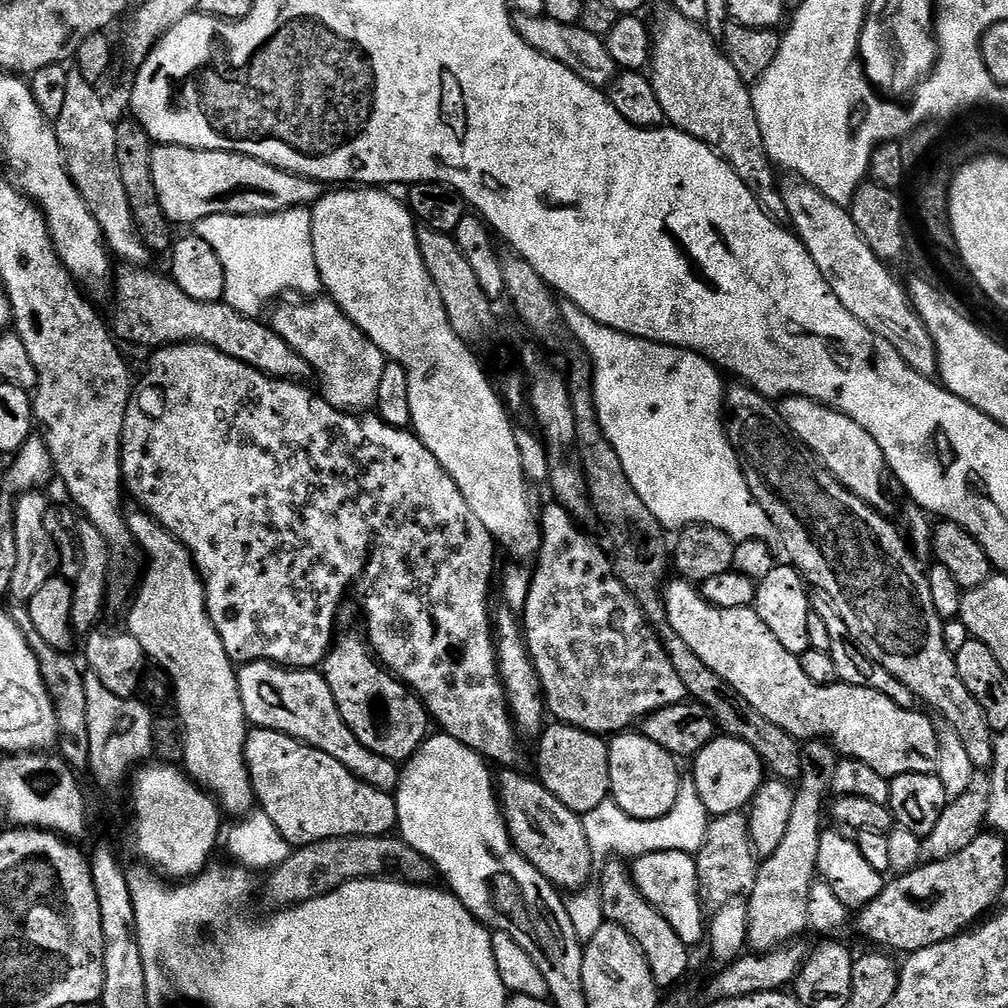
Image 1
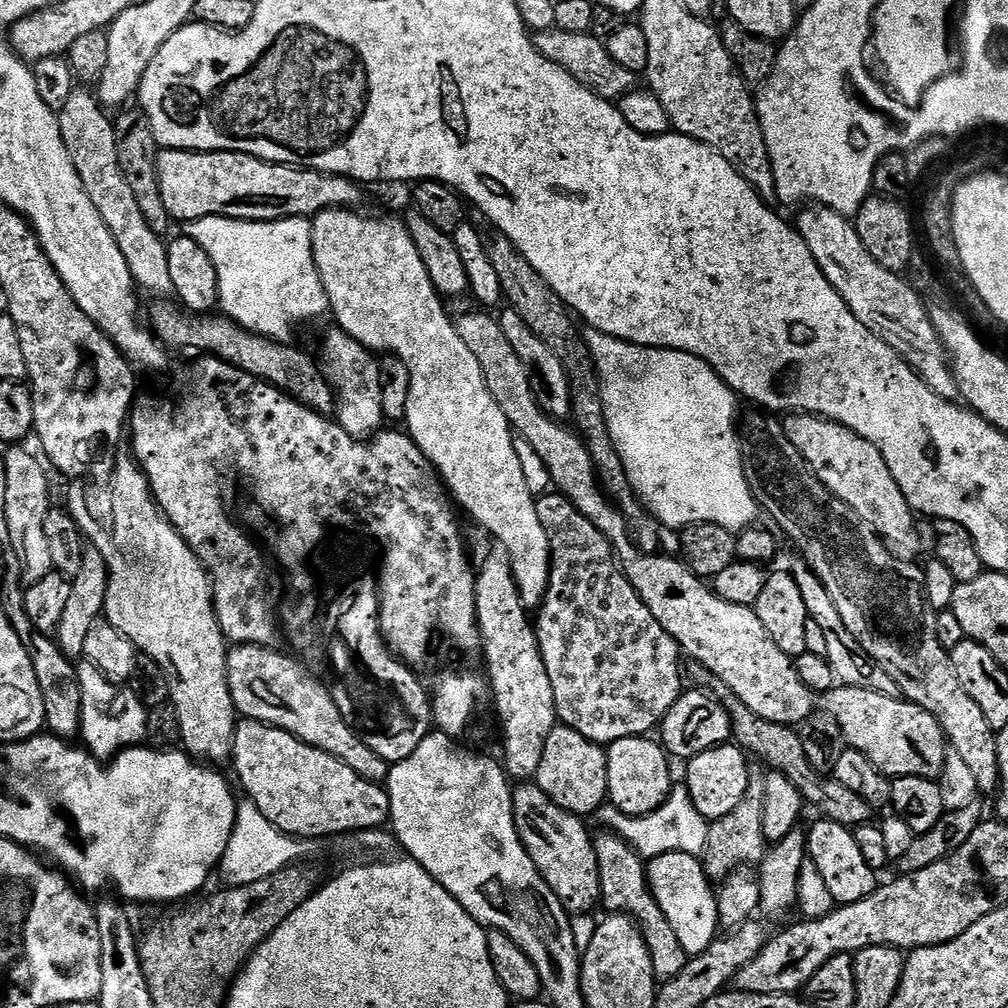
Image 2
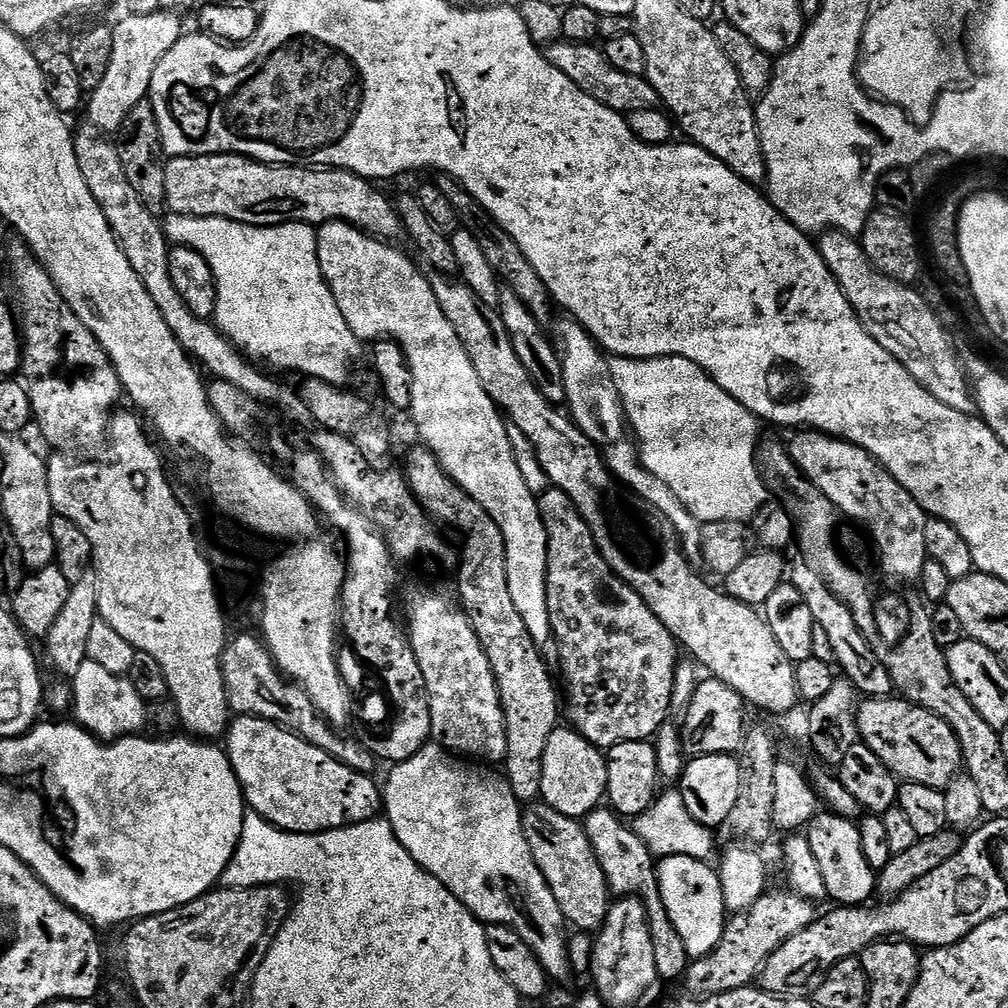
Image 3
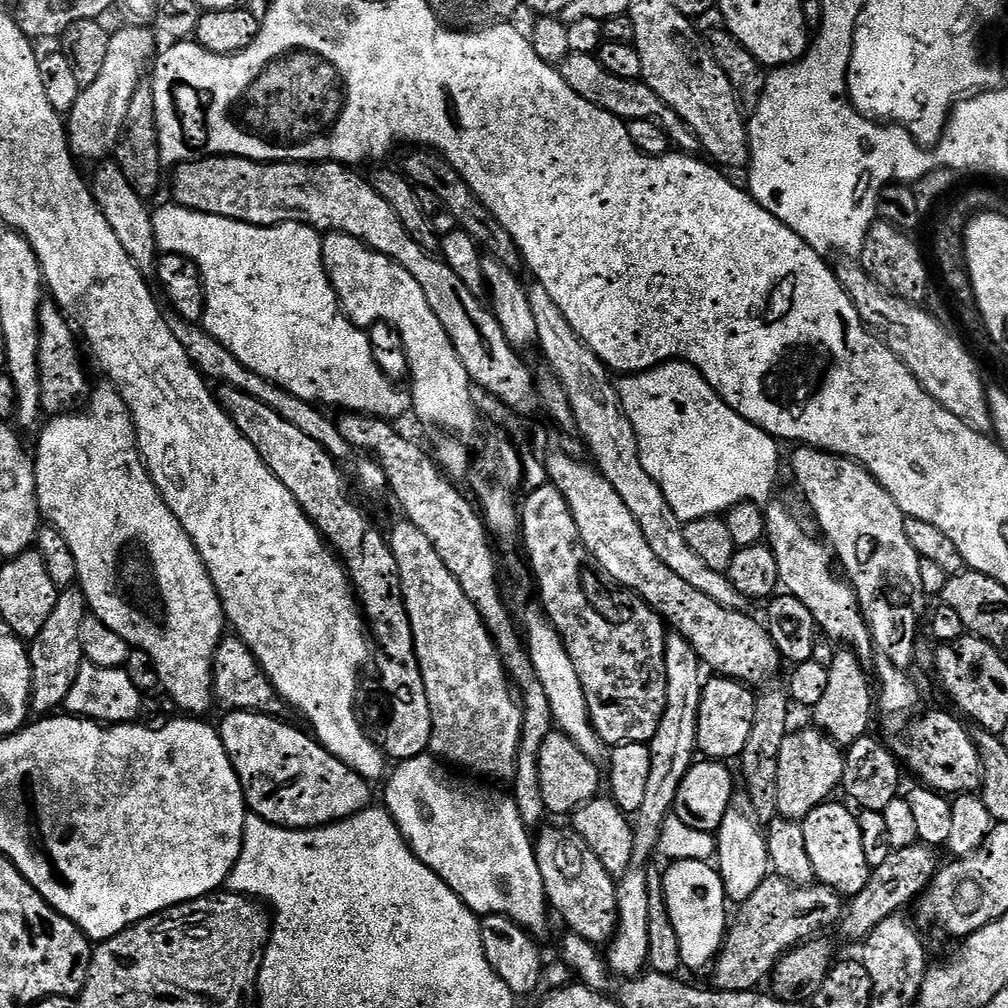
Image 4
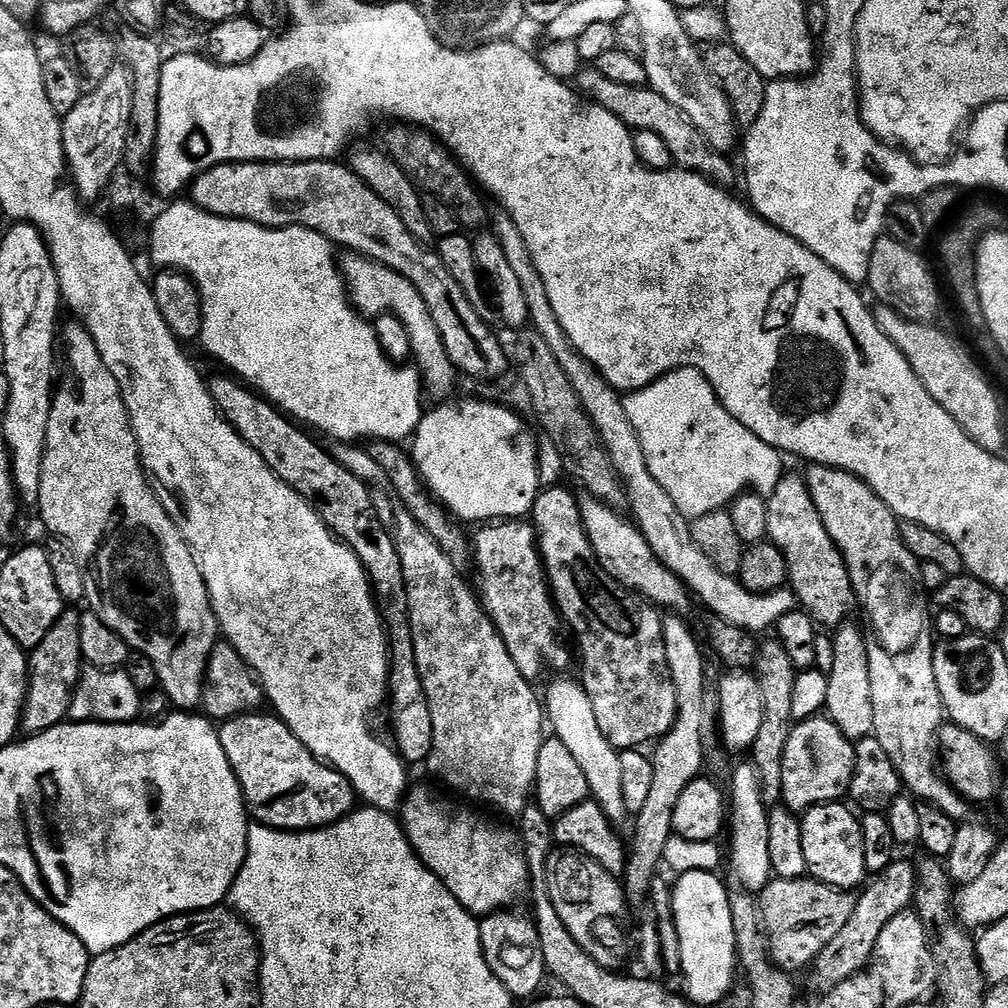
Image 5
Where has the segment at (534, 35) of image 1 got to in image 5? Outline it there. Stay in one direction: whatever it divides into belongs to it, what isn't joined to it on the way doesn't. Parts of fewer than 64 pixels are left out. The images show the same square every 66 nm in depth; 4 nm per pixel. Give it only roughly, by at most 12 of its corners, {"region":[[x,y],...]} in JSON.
{"region":[[595,66],[574,87],[629,130],[651,130],[673,161],[714,184],[738,180],[729,157],[662,94]]}

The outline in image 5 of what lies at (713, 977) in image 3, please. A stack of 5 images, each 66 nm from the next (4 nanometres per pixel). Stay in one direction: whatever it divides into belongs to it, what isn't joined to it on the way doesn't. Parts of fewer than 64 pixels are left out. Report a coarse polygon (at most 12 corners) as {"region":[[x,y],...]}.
{"region":[[769,880],[758,899],[772,959],[815,965],[856,896],[826,880]]}

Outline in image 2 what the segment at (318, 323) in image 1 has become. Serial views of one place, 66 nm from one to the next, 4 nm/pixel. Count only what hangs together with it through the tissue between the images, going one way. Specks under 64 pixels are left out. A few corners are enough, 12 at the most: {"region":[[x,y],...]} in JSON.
{"region":[[332,330],[324,375],[338,423],[352,436],[381,431],[380,360]]}

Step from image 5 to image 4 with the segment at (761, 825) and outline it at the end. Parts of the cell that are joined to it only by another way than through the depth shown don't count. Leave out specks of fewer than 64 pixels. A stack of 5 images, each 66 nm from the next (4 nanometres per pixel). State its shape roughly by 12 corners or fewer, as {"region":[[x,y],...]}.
{"region":[[733,795],[714,860],[732,902],[768,879],[765,833]]}

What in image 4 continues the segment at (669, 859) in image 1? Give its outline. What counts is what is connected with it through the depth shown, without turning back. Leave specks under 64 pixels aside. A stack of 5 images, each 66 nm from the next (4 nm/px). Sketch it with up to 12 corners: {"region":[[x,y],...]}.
{"region":[[677,860],[664,901],[680,963],[715,961],[730,927],[719,871]]}

